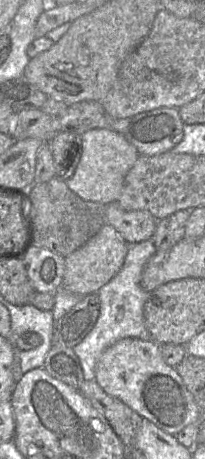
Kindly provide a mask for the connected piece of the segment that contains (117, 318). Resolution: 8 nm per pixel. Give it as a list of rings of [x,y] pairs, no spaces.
[[[153,239],[128,244],[128,253],[121,270],[97,292],[100,300],[99,317],[92,330],[72,348],[79,358],[84,380],[95,379],[96,365],[101,355],[117,341],[125,338],[153,341],[144,320],[144,306],[149,293],[142,289],[140,281],[145,265],[155,253]]]

